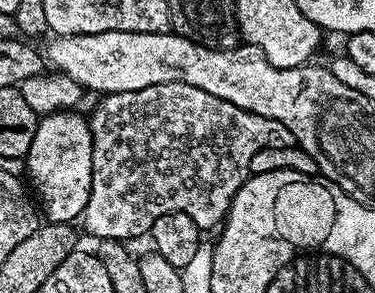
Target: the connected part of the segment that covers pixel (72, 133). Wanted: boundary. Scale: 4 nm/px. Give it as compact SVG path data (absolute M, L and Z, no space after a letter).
M65 110L43 117L36 125L36 133L26 157L26 176L36 183L35 199L43 215L53 224L79 221L90 198L92 132L88 128L88 120L78 113L76 110Z

